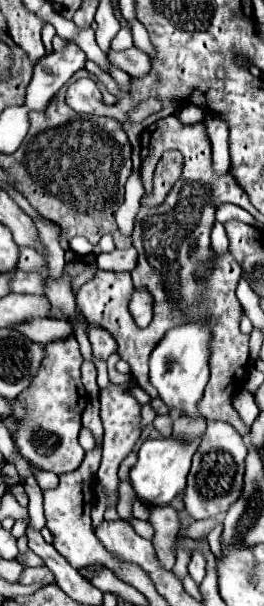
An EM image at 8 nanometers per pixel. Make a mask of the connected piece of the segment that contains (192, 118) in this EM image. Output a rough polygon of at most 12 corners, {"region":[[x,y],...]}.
{"region":[[184,105],[176,115],[184,125],[204,121],[204,111]]}

